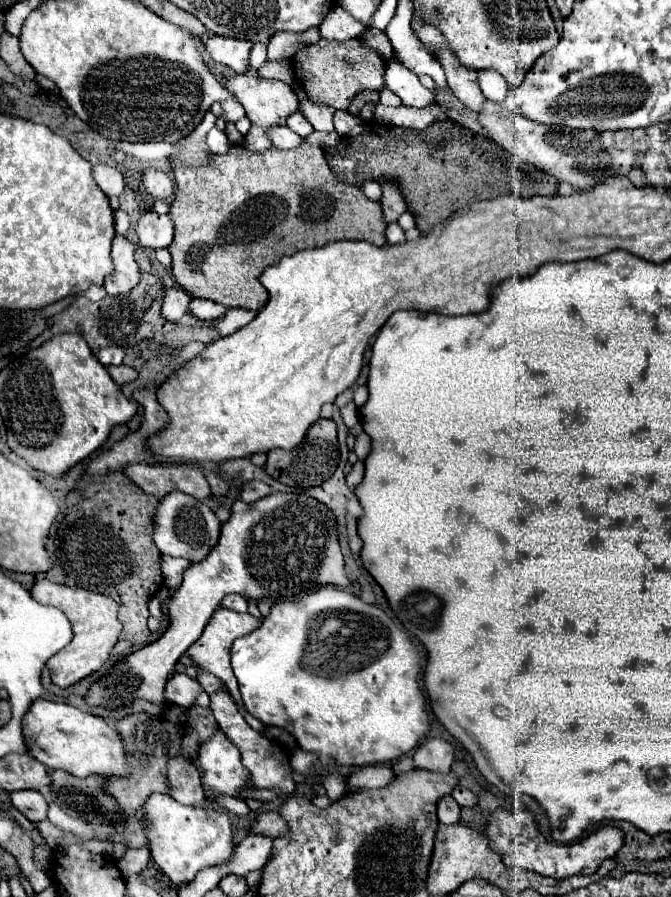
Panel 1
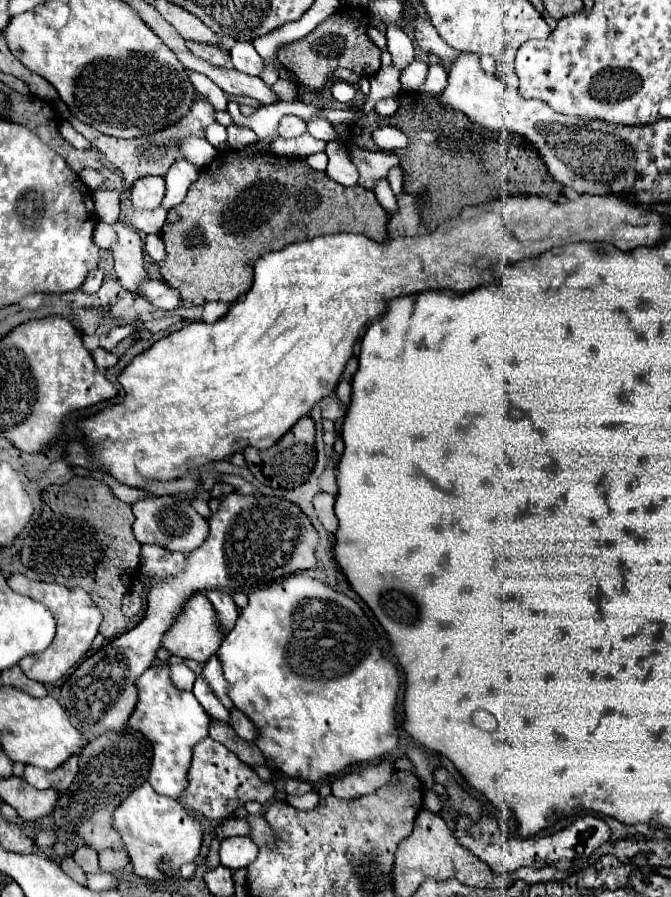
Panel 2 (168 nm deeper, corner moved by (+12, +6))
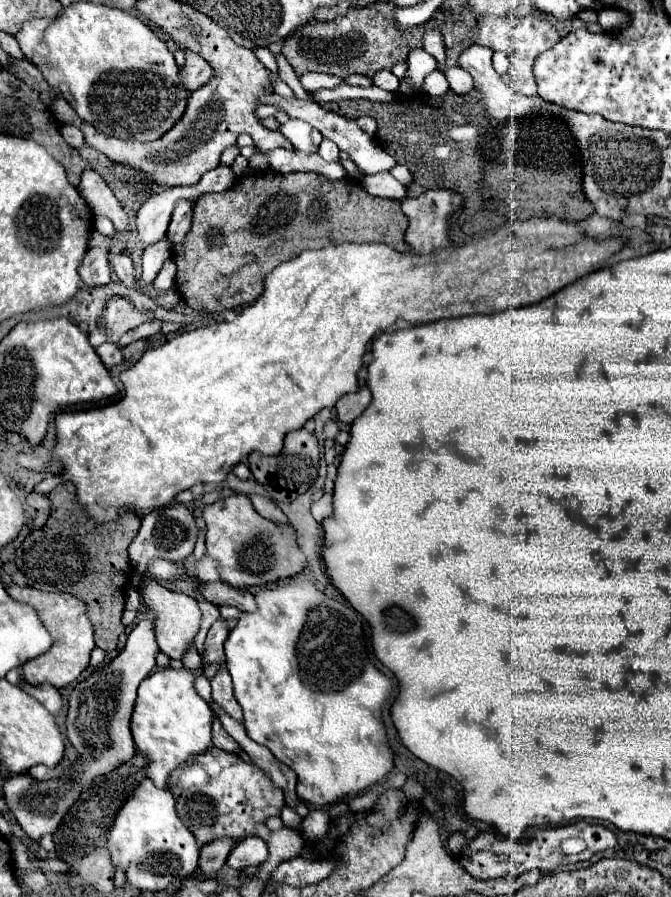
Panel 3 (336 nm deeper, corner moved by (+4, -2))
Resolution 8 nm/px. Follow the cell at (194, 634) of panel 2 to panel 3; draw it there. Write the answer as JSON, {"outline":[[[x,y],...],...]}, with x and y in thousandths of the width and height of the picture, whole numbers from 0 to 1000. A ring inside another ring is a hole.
{"outline":[[[218,647],[212,653],[212,664],[218,676],[227,680],[230,691],[232,691],[232,713],[238,725],[259,734],[259,736],[271,736],[271,731],[280,727],[280,722],[289,718],[292,707],[298,705],[298,696],[301,696],[301,682],[295,671],[271,660],[253,660],[244,653],[238,653],[230,647]]]}

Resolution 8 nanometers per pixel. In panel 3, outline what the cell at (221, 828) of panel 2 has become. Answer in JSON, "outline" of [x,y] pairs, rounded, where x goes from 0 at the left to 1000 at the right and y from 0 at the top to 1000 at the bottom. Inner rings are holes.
{"outline":[[[331,934],[331,936],[322,936],[322,939],[304,941],[301,948],[298,948],[298,959],[295,959],[298,970],[304,974],[325,972],[334,965],[334,961],[337,961],[343,948],[349,945],[349,941],[352,941],[352,936],[343,936],[343,934]]]}

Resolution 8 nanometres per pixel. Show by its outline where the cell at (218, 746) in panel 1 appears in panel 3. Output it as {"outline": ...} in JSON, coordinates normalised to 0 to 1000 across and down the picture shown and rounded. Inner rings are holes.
{"outline":[[[322,832],[310,834],[310,838],[304,841],[289,843],[277,854],[271,854],[271,876],[268,856],[259,858],[259,863],[253,865],[253,883],[262,890],[265,910],[298,939],[316,939],[334,932],[349,936],[376,932],[382,919],[393,916],[402,910],[417,910],[420,899],[426,896],[423,883],[405,876],[402,867],[385,854],[370,852],[355,841],[334,838]],[[286,854],[298,856],[310,865],[307,876],[286,876],[283,865],[277,865],[277,861],[286,861]],[[268,881],[274,887],[268,887]]]}

